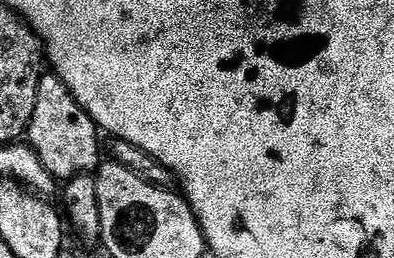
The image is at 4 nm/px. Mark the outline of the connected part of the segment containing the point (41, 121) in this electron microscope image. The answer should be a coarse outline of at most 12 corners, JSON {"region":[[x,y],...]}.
{"region":[[61,78],[38,81],[28,143],[55,181],[97,173],[98,125]]}

